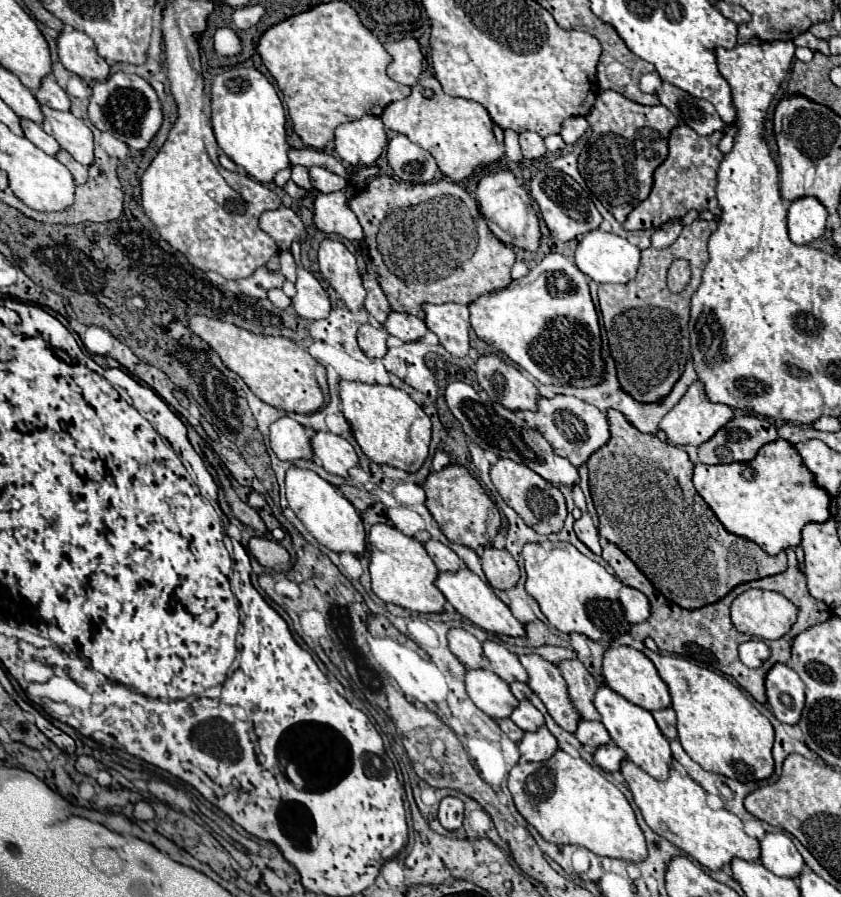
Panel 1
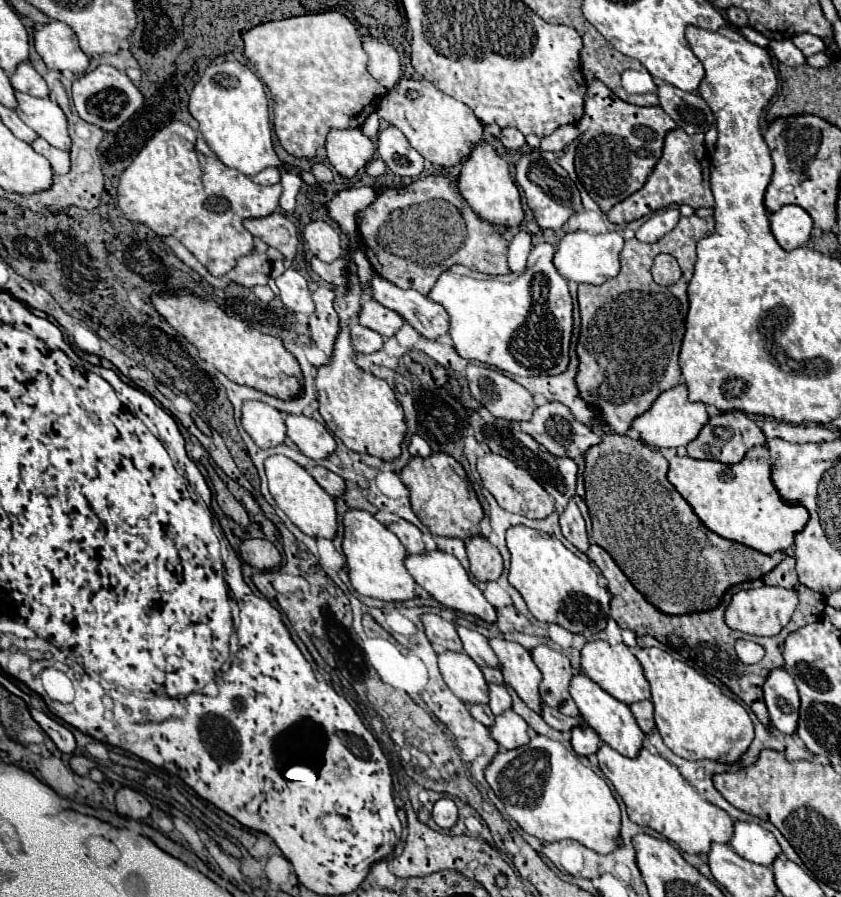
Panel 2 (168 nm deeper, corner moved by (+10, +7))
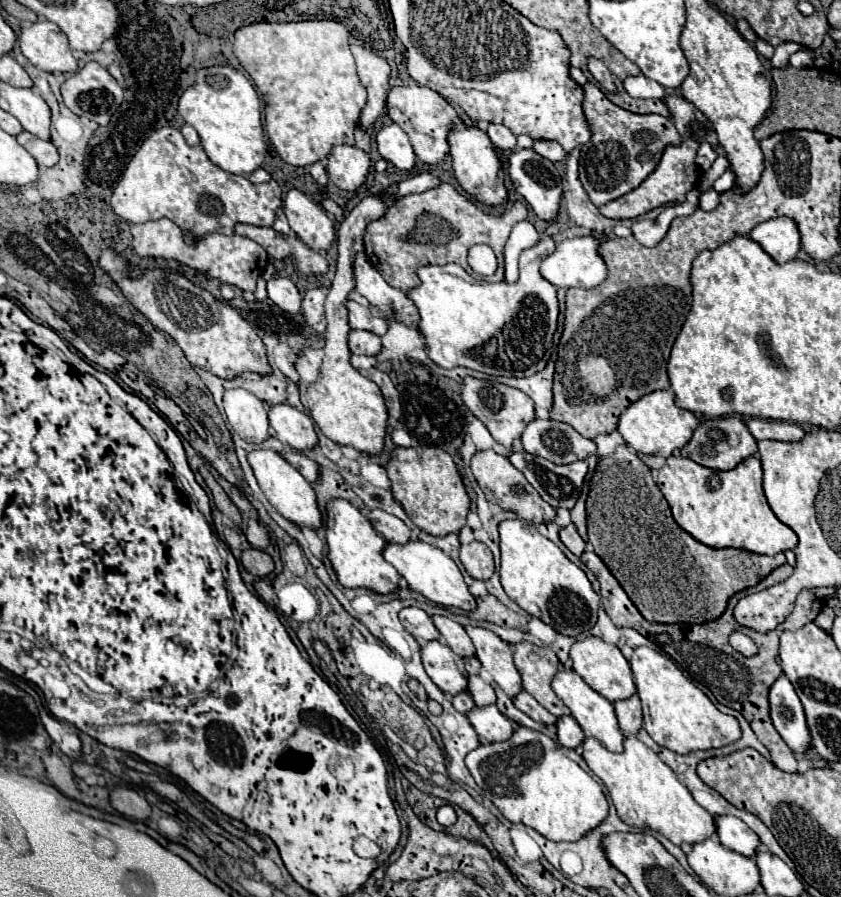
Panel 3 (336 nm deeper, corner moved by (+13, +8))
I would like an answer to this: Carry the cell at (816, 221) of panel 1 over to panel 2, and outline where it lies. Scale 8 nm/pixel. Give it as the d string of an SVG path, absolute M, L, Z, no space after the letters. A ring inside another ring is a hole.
M796 204L782 206L778 212L770 214L772 234L784 250L794 250L802 246L810 238L812 226L812 216Z

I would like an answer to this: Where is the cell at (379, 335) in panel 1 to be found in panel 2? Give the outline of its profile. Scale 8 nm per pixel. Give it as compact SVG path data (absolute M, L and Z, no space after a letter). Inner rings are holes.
M356 320L350 322L350 336L352 336L352 348L360 354L372 354L382 348L384 338L376 334L374 330L360 326Z

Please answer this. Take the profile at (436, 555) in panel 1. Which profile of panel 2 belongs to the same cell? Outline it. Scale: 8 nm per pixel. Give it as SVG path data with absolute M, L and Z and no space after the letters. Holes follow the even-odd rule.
M398 522L398 524L388 524L388 528L400 538L400 542L406 546L408 554L424 554L426 546L422 542L422 532L410 524L410 522Z

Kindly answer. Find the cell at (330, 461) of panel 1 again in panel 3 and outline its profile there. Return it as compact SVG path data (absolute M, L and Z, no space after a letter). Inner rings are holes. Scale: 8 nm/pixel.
M287 403L269 407L269 425L281 443L285 441L297 451L313 449L317 445L317 433L311 417Z

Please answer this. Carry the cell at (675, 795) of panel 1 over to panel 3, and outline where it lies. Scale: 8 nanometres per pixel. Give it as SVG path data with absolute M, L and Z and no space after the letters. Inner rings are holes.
M635 735L625 737L623 751L611 753L597 739L587 737L583 741L583 759L589 769L603 781L607 787L611 801L617 809L621 821L637 829L653 829L667 837L671 843L701 843L715 833L715 819L701 805L695 803L685 785L679 783L677 775L653 753L645 747Z

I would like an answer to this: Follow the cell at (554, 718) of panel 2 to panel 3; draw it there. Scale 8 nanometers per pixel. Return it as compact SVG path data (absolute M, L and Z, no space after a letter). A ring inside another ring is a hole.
M521 691L519 695L513 697L513 705L519 711L523 711L525 715L529 715L533 721L539 721L539 723L545 723L545 725L557 723L557 719L545 707L541 707L533 697L529 697L529 693L525 693L525 691Z

